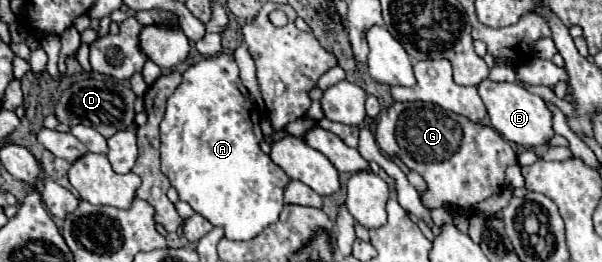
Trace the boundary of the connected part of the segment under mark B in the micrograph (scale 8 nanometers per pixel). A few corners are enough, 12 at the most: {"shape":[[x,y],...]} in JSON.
{"shape":[[518,84],[476,88],[490,124],[524,148],[554,136],[540,96]]}

